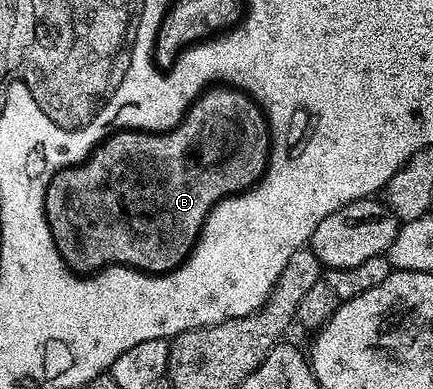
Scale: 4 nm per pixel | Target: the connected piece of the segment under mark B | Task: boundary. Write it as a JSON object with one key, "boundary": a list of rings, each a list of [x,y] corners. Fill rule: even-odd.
{"boundary":[[[233,87],[207,88],[173,129],[143,132],[139,157],[126,154],[130,149],[126,137],[107,137],[86,160],[54,173],[46,188],[55,242],[67,258],[82,261],[86,271],[107,264],[106,233],[110,233],[114,213],[106,213],[106,209],[114,209],[118,201],[118,213],[122,213],[118,235],[124,242],[118,257],[122,257],[122,265],[144,267],[145,272],[155,275],[171,273],[190,257],[211,211],[225,197],[237,197],[254,188],[270,162],[270,122],[254,98]],[[137,161],[142,164],[146,186],[126,185],[121,194],[124,199],[120,199],[113,173],[126,164],[127,171],[134,173]]]}

